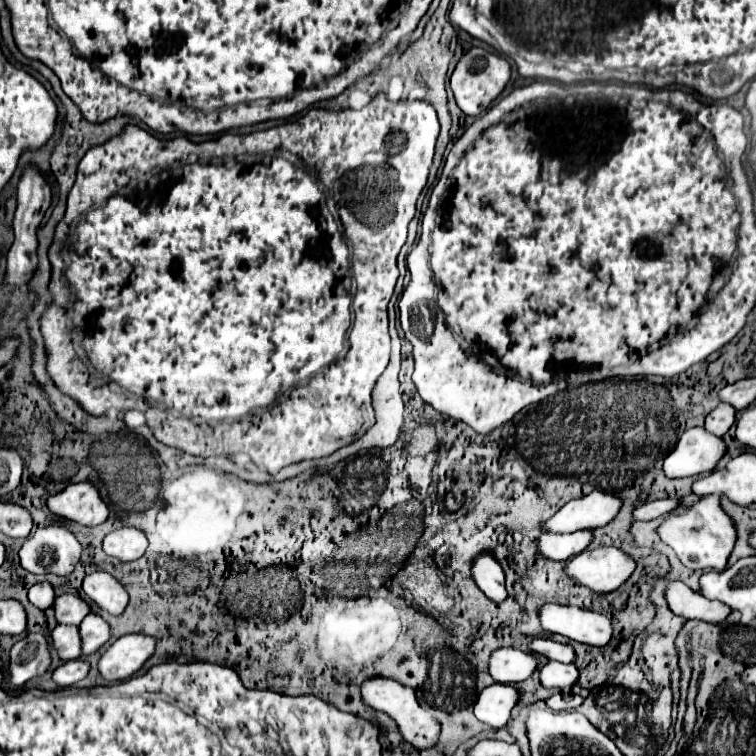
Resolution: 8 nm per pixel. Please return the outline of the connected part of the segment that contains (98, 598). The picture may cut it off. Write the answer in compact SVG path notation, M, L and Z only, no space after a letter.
M93 572L83 580L83 592L111 616L123 614L129 596L127 590L107 572Z

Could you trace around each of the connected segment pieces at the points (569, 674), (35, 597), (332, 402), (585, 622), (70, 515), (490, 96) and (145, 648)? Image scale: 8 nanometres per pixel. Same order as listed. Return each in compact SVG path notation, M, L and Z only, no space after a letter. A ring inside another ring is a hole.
M549 660L541 670L539 670L539 682L545 688L565 688L577 682L577 668L573 664L563 664Z
M39 582L35 586L31 586L29 590L29 602L39 608L39 610L47 610L53 606L53 600L55 600L55 592L51 588L49 582Z
M379 92L379 94L375 94L375 96L371 98L371 102L369 102L367 106L363 106L361 110L353 110L353 108L345 108L345 110L327 110L327 108L312 107L305 115L301 116L301 118L295 118L293 122L279 124L279 126L275 126L275 128L271 128L271 130L267 130L267 132L263 132L263 134L261 134L261 132L253 132L253 134L249 134L249 136L233 136L233 134L227 134L227 136L221 136L219 140L211 140L211 150L231 150L231 154L245 154L245 142L249 142L249 152L255 152L255 150L275 150L275 152L277 152L279 148L285 148L285 150L289 150L289 152L293 152L293 154L297 154L297 156L301 156L301 158L307 162L307 166L319 166L319 172L321 172L321 176L319 176L319 178L323 178L323 186L319 184L319 178L315 176L315 172L311 172L311 170L307 170L307 168L297 168L297 166L293 166L293 162L285 160L285 158L283 158L283 156L279 156L279 154L273 154L273 156L265 156L265 154L263 154L263 156L255 156L251 164L239 164L237 160L227 160L227 162L223 162L223 164L213 164L213 162L195 162L195 164L185 164L185 166L175 168L175 170L161 170L161 174L159 174L157 178L153 178L151 188L143 188L141 192L137 190L137 192L133 192L133 194L131 194L133 187L130 185L130 183L136 185L138 182L142 181L145 172L147 172L147 170L153 170L153 166L167 168L167 166L171 166L171 160L183 160L183 158L187 158L187 150L183 150L183 148L181 148L181 138L175 138L175 140L167 140L167 142L165 142L165 140L161 140L161 138L157 140L157 138L153 136L153 140L151 140L151 134L149 134L149 132L145 132L145 130L141 130L141 128L137 128L137 126L127 124L127 126L123 128L123 132L121 132L121 134L117 134L117 136L109 138L105 144L93 146L93 148L91 148L91 150L89 150L89 152L83 156L83 160L79 162L77 180L75 180L75 184L73 184L73 188L71 188L71 192L68 194L67 207L64 217L56 227L53 244L49 248L48 257L51 263L52 271L48 289L52 293L52 301L47 310L45 310L45 314L41 316L41 320L39 320L39 328L41 328L43 340L45 340L45 352L47 352L47 374L49 374L49 378L53 380L53 384L55 384L55 386L59 386L59 390L62 393L69 395L74 400L78 401L81 408L83 408L87 414L91 414L91 416L101 416L109 412L109 410L111 410L111 406L113 406L113 400L115 400L115 392L110 392L109 388L119 390L119 386L121 386L121 388L123 388L123 394L127 394L127 398L129 398L129 406L131 406L131 408L135 408L135 406L137 406L137 410L141 410L141 412L145 414L145 418L147 418L147 426L153 430L153 436L155 436L155 438L159 438L159 442L161 442L161 444L171 446L171 448L179 448L179 450L183 450L183 452L187 452L187 454L193 454L193 456L203 456L203 458L209 458L209 456L221 456L221 454L225 454L225 456L227 456L227 454L245 452L245 454L249 454L249 458L251 458L251 460L253 460L253 462L255 462L259 468L265 468L269 474L277 474L281 468L291 466L291 464L297 464L297 462L303 462L303 460L325 458L325 456L333 454L335 450L339 450L339 448L343 448L343 446L347 446L347 444L355 442L355 440L357 440L361 434L365 434L365 432L367 432L367 430L369 430L369 428L375 424L375 412L373 412L373 406L371 406L371 390L373 390L373 386L375 386L375 382L377 382L379 374L383 374L383 370L385 370L387 362L389 362L389 336L385 336L385 334L389 334L389 332L387 332L387 302L389 302L389 298L391 298L391 294L393 294L393 288L395 288L395 282L397 282L397 278L399 278L397 256L399 254L399 250L401 250L401 246L403 246L407 240L409 222L411 222L411 218L413 218L413 214L415 214L415 202L417 202L417 198L419 198L421 190L423 190L423 188L425 188L425 184L427 184L427 176L429 176L429 166L431 166L431 160L433 160L433 148L435 148L437 134L439 134L437 114L435 114L435 108L433 108L429 102L425 102L425 100L399 100L399 102L391 102L391 100L387 100L387 96L385 96L383 92ZM289 128L293 128L293 132L295 132L295 134L293 134L293 136L295 136L295 138L293 138L293 140L295 140L295 144L293 144L293 146L291 146L291 142L289 142ZM145 140L151 140L151 158L149 158L149 160L145 160ZM329 194L331 194L331 198L333 198L333 200L335 200L335 204L337 204L337 212L339 212L341 224L343 224L343 228L345 228L345 236L347 236L347 240L345 240L345 236L341 234L341 230L339 230L339 226L337 226L337 224L315 224L315 212L327 214L327 216L331 218L331 210L327 208ZM77 218L79 218L79 222L77 222L77 226L73 228L73 234L70 234L71 224L73 220L77 220ZM391 224L399 224L399 246L395 246L395 226L391 226ZM66 237L67 248L69 248L69 262L67 262L67 265L64 257L62 256L62 251L67 251L65 245ZM351 266L353 266L355 284L357 284L357 292L355 292L355 298L353 298L355 320L353 320L353 326L351 326L351 332L349 332L349 350L345 352L343 360L335 360L335 354L339 354L339 352L343 350L345 334L347 334L349 324L351 324L351 312L349 312L349 306L351 306L351 286L353 286ZM68 312L69 316L71 316L71 320L73 320L73 324L77 326L73 332L87 332L87 338L83 338L83 336L81 336L81 348L83 348L83 350L85 350L85 354L87 354L87 364L85 364L85 362L83 362L83 360L81 360L81 358L75 354L75 350L73 350L73 344L71 344L71 332L65 328ZM105 394L111 394L111 396L113 396L113 398L111 398L111 406L107 406L107 408L105 408ZM193 418L217 420L217 422L197 426L197 424L193 424Z
M543 604L537 610L543 630L567 636L589 646L605 646L611 638L611 622L607 616L575 606Z
M89 482L69 484L63 492L51 496L47 506L53 514L87 528L99 526L109 516L107 504Z
M471 48L465 52L451 74L451 90L463 114L479 116L483 110L487 110L487 106L503 92L505 84L509 82L509 70L509 62L499 54L491 54L483 48Z
M127 634L115 640L99 658L99 674L107 682L131 678L153 654L155 638L145 634Z

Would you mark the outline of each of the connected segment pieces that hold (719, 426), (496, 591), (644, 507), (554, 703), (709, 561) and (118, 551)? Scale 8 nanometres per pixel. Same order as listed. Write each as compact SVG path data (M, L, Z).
M719 404L713 412L707 414L703 428L721 438L731 428L733 422L735 422L735 410L727 404Z
M481 552L473 558L471 562L471 578L475 580L475 584L479 586L479 590L495 600L495 602L501 602L507 598L507 592L505 592L505 574L503 574L503 568L501 564L493 558L493 554L489 552Z
M651 500L651 502L635 506L633 518L647 522L647 520L653 520L653 518L659 518L659 516L671 512L675 506L679 506L679 500Z
M557 690L557 692L547 700L547 706L553 708L553 710L561 710L561 708L565 708L567 704L571 704L569 700L571 700L569 696L565 696L561 690Z
M709 494L697 498L693 504L687 504L685 508L679 508L671 512L663 524L657 528L657 534L663 544L675 550L677 558L687 568L701 568L701 570L723 570L727 564L727 558L733 550L737 532L733 528L733 520L721 510L719 496Z
M119 528L105 536L103 552L117 558L119 562L131 562L143 556L147 548L147 538L137 528Z

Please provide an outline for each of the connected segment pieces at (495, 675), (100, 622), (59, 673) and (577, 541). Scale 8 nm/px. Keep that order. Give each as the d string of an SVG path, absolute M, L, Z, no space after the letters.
M497 648L489 658L489 674L499 684L523 682L531 676L535 666L535 658L517 648Z
M87 614L79 624L79 636L81 636L81 652L93 654L109 640L109 624L97 614Z
M71 660L61 664L55 672L53 672L53 682L57 686L71 686L79 680L83 680L89 672L89 664L83 660Z
M579 530L573 534L541 534L537 542L537 550L543 558L565 562L571 556L583 552L591 542L591 532Z

